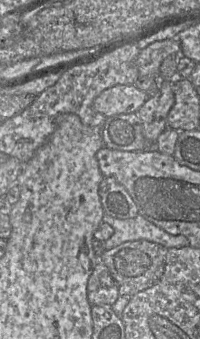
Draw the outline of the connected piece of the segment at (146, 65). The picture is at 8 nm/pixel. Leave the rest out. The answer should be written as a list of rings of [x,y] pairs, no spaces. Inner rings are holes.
[[[177,38],[166,39],[149,44],[141,49],[137,57],[139,76],[157,76],[165,58],[171,54],[181,53]]]

